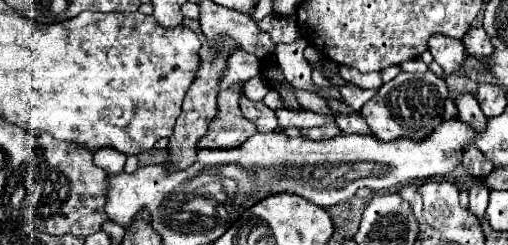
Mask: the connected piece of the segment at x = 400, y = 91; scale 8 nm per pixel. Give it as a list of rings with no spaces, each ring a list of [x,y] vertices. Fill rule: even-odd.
[[[400,72],[394,80],[382,84],[382,88],[376,92],[374,98],[370,98],[360,114],[368,122],[368,126],[374,130],[376,138],[380,140],[398,140],[400,136],[408,136],[410,140],[424,140],[424,136],[430,136],[432,128],[436,128],[442,122],[444,114],[444,102],[448,98],[448,88],[442,78],[438,78],[432,72],[426,74],[406,74]]]

